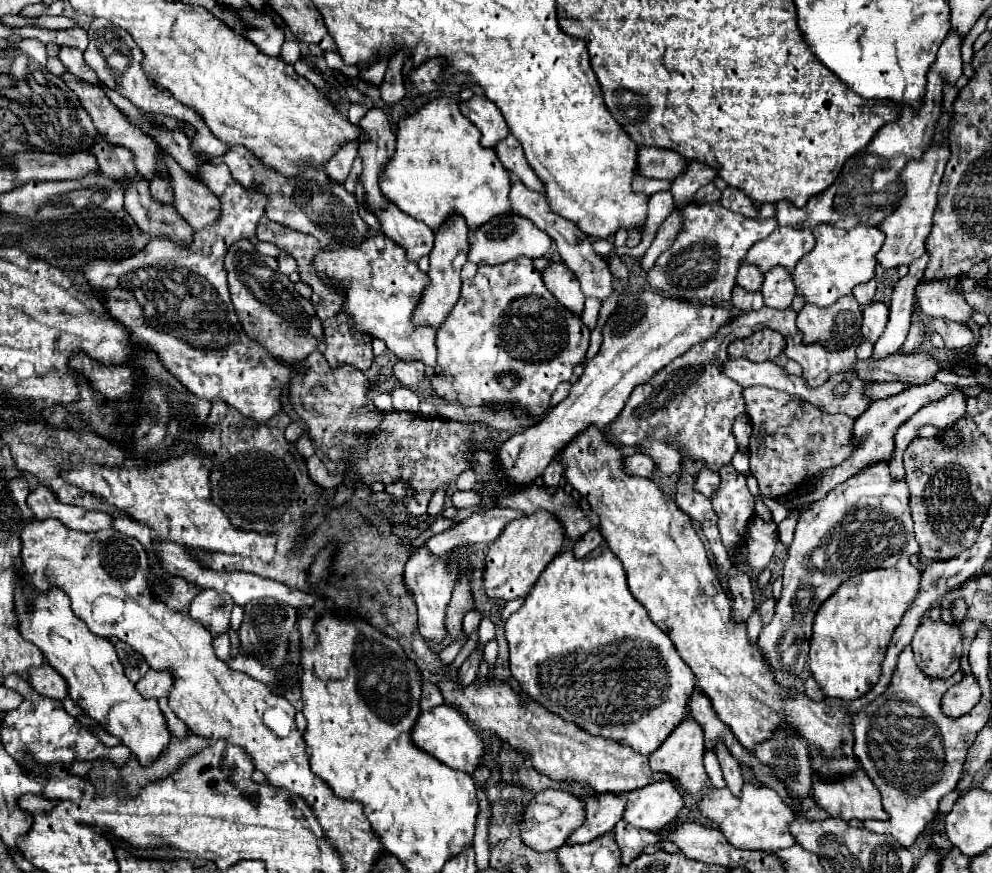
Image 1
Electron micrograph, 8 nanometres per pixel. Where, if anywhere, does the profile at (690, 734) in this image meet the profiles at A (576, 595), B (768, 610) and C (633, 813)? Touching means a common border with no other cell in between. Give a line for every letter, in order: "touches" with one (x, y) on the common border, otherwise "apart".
A: touches (667, 735)
B: apart
C: touches (677, 788)

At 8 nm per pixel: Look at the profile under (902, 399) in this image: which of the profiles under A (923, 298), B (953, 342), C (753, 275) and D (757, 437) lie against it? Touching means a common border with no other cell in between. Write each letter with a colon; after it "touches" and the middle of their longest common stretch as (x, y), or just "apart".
A: apart
B: apart
C: apart
D: touches (829, 467)

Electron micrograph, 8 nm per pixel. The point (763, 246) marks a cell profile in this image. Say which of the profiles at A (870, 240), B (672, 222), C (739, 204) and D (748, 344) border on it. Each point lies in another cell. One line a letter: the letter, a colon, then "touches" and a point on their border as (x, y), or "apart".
A: touches (807, 253)
B: apart
C: apart
D: apart

